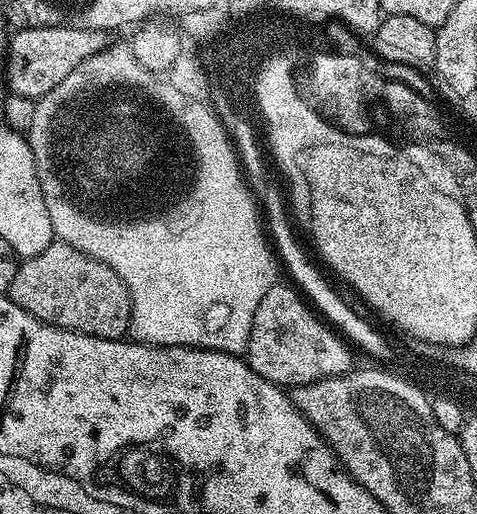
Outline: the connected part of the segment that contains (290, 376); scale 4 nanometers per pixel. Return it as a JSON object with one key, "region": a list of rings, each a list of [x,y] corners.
{"region":[[[278,282],[266,290],[258,310],[254,310],[254,326],[250,330],[246,359],[254,374],[262,374],[272,384],[292,390],[302,384],[313,384],[326,378],[334,378],[343,372],[351,372],[353,349],[309,305],[305,297],[291,283]]]}

